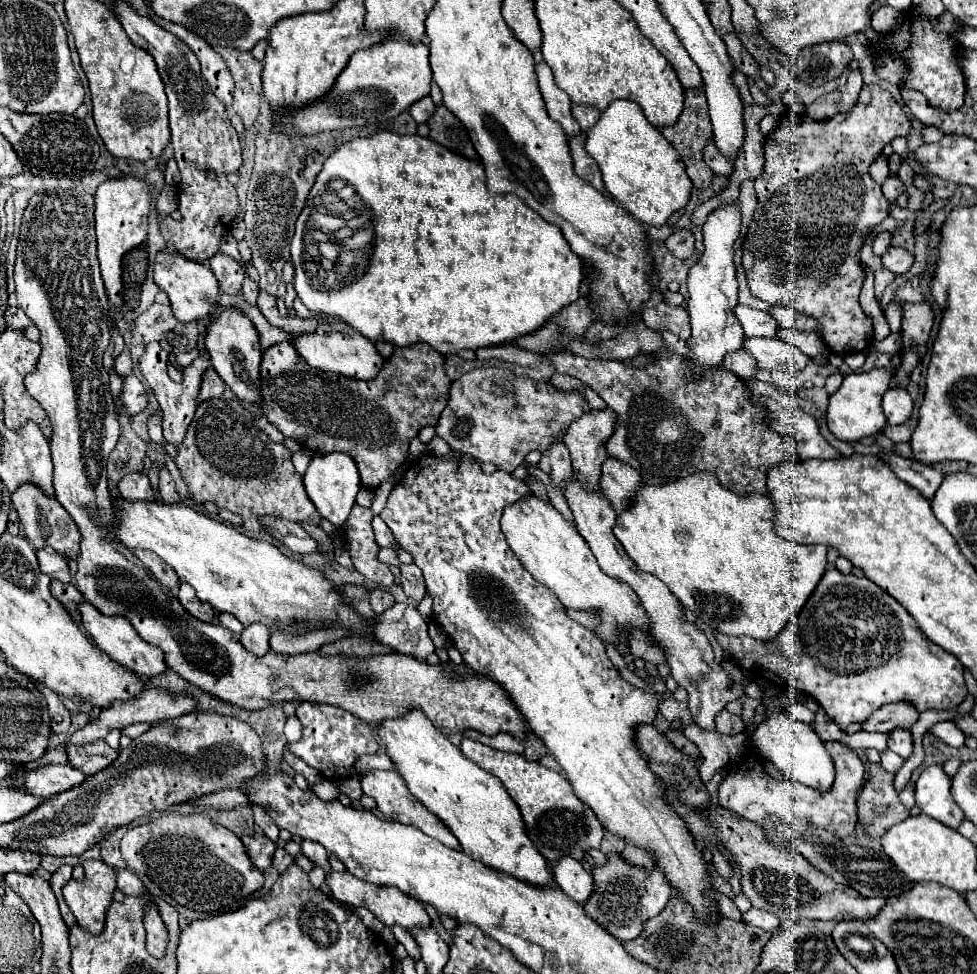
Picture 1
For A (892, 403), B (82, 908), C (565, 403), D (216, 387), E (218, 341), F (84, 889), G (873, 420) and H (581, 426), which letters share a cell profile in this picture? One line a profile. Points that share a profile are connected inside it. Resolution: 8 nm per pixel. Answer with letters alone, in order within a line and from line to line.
A
B F
C
D
E
G
H

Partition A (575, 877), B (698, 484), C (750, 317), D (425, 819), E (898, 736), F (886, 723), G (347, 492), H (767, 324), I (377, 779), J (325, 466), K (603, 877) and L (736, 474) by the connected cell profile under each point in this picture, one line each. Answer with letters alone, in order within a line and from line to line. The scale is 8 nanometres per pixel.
A
B
C H
D I
E
F
G J
K
L

